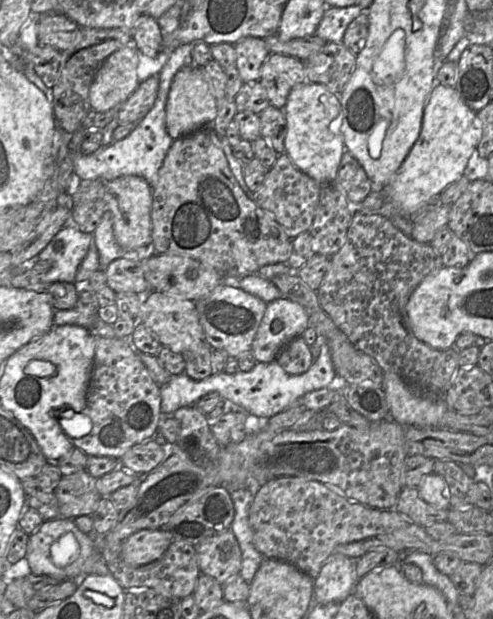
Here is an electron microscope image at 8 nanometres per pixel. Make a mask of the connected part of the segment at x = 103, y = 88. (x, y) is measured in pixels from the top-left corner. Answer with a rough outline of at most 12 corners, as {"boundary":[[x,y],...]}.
{"boundary":[[133,44],[100,65],[89,88],[90,109],[120,106],[138,87]]}

